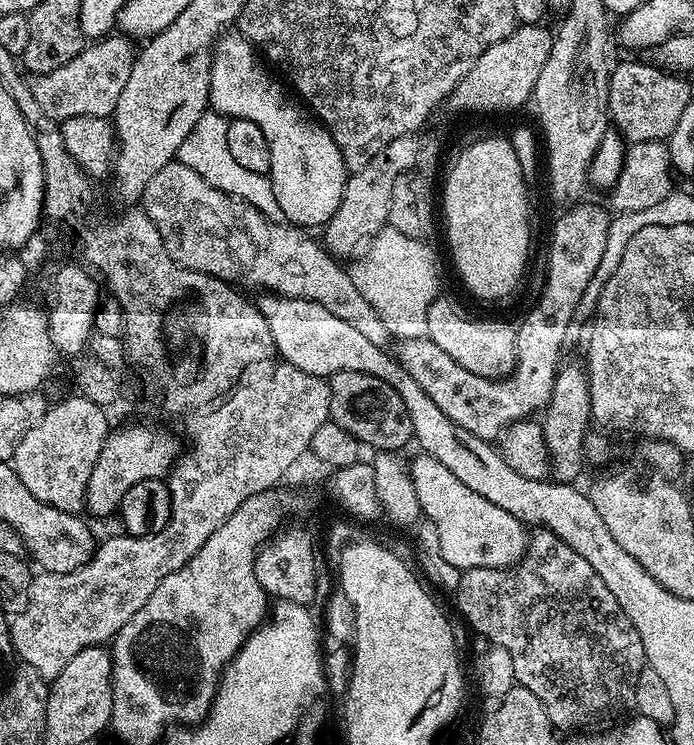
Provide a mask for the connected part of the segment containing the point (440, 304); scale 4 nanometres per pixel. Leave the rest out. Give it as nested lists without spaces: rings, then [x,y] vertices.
[[[438,298],[428,308],[426,314],[427,337],[433,340],[454,362],[478,378],[500,380],[509,376],[516,365],[516,328],[504,320],[471,320],[468,316],[459,316],[444,298]]]

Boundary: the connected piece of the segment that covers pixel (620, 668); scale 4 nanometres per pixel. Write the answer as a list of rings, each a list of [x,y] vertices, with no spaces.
[[[547,530],[533,531],[528,547],[524,549],[524,557],[518,563],[513,564],[511,568],[467,569],[461,575],[460,584],[454,593],[454,599],[456,599],[457,606],[460,607],[461,614],[468,619],[468,624],[473,628],[473,633],[476,636],[484,636],[490,642],[494,642],[498,646],[506,646],[506,650],[510,650],[510,658],[514,658],[514,674],[517,685],[530,690],[530,694],[534,694],[534,698],[538,698],[542,702],[553,729],[591,729],[593,726],[599,725],[596,724],[599,720],[608,720],[611,716],[618,715],[627,704],[629,707],[635,701],[638,674],[646,667],[642,638],[638,638],[638,630],[632,625],[630,618],[626,618],[622,606],[618,606],[618,602],[614,598],[614,594],[610,594],[606,582],[602,582],[602,578],[598,574],[594,574],[594,566],[590,566],[590,562],[586,562],[586,558],[582,558],[582,554],[570,550],[570,546],[566,546],[566,542],[559,540],[553,532]]]

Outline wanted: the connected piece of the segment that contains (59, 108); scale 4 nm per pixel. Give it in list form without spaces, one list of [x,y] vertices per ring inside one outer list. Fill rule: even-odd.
[[[109,34],[89,43],[66,66],[58,66],[50,74],[32,76],[30,83],[39,108],[57,122],[79,116],[111,117],[130,77],[134,59],[132,44],[123,34]]]

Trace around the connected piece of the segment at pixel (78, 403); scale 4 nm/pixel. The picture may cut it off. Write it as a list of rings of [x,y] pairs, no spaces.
[[[72,394],[61,404],[53,403],[42,422],[26,430],[10,463],[18,478],[22,478],[22,486],[26,486],[38,502],[46,502],[46,506],[63,512],[80,514],[85,511],[86,486],[110,431],[107,414],[103,407],[84,396]]]

